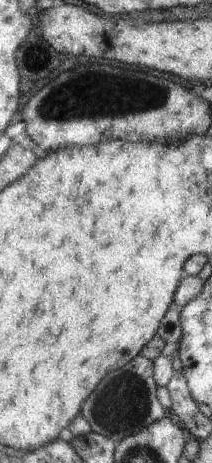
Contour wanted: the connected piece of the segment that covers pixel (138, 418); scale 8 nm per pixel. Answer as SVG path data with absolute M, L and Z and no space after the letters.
M139 354L129 362L127 370L119 368L117 372L109 372L107 378L101 380L97 390L91 392L81 408L81 416L90 423L93 431L118 443L166 416L168 412L160 405L156 395L158 384L155 382L153 369L153 361Z

